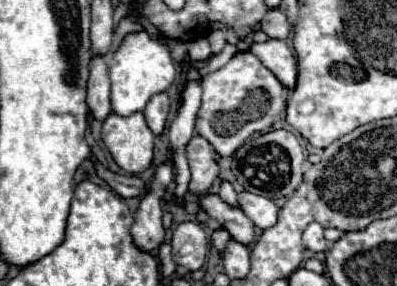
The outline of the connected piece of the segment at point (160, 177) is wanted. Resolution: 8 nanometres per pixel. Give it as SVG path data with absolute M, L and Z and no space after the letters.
M171 163L157 167L151 191L143 195L139 209L135 211L135 223L131 227L131 235L133 235L133 243L141 247L141 251L145 253L155 251L163 243L165 229L161 225L161 215L163 215L165 191L171 179L173 179Z

